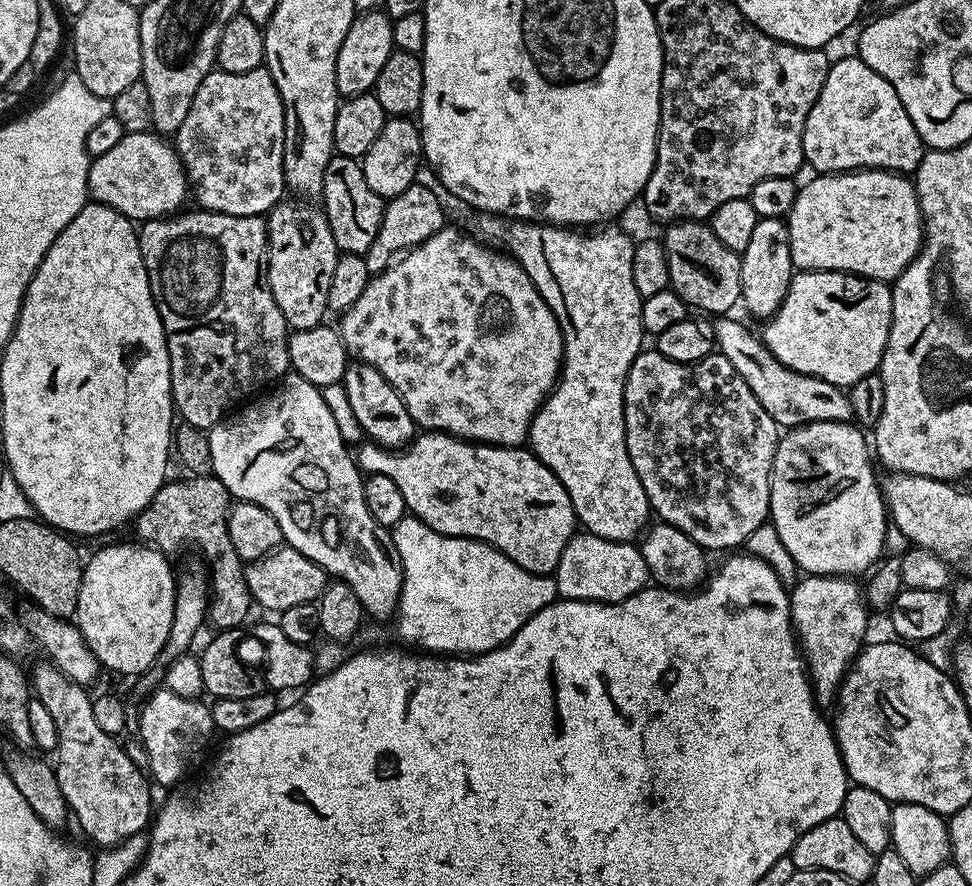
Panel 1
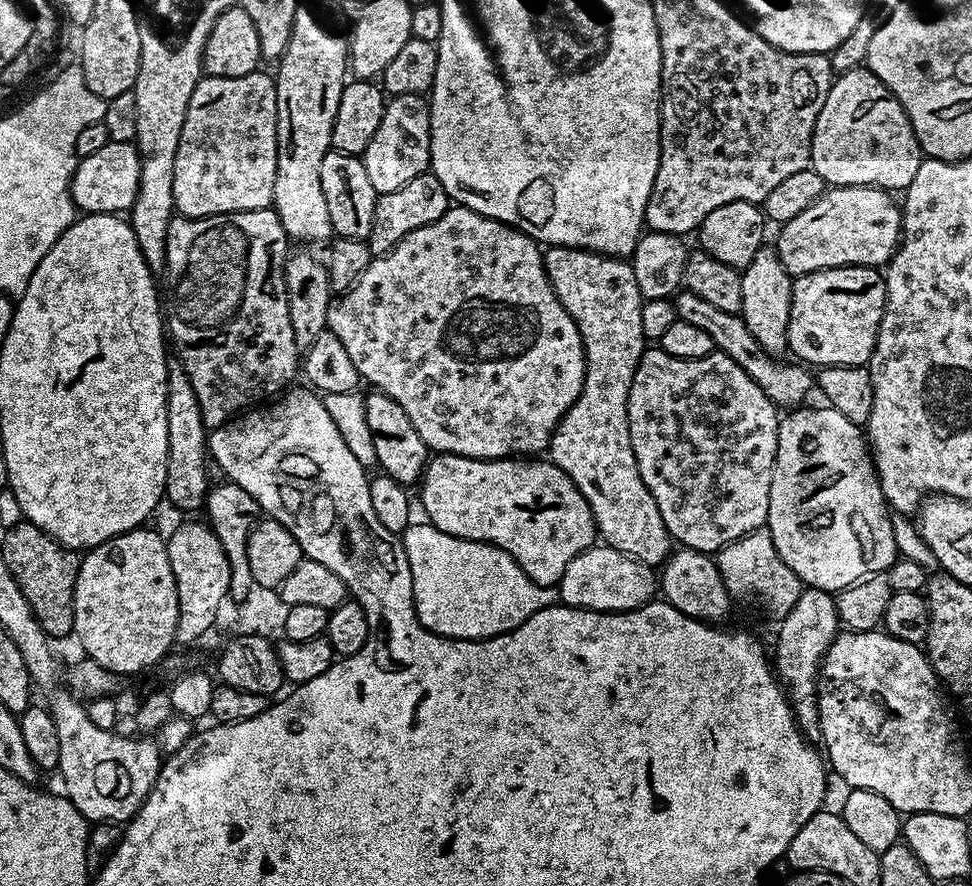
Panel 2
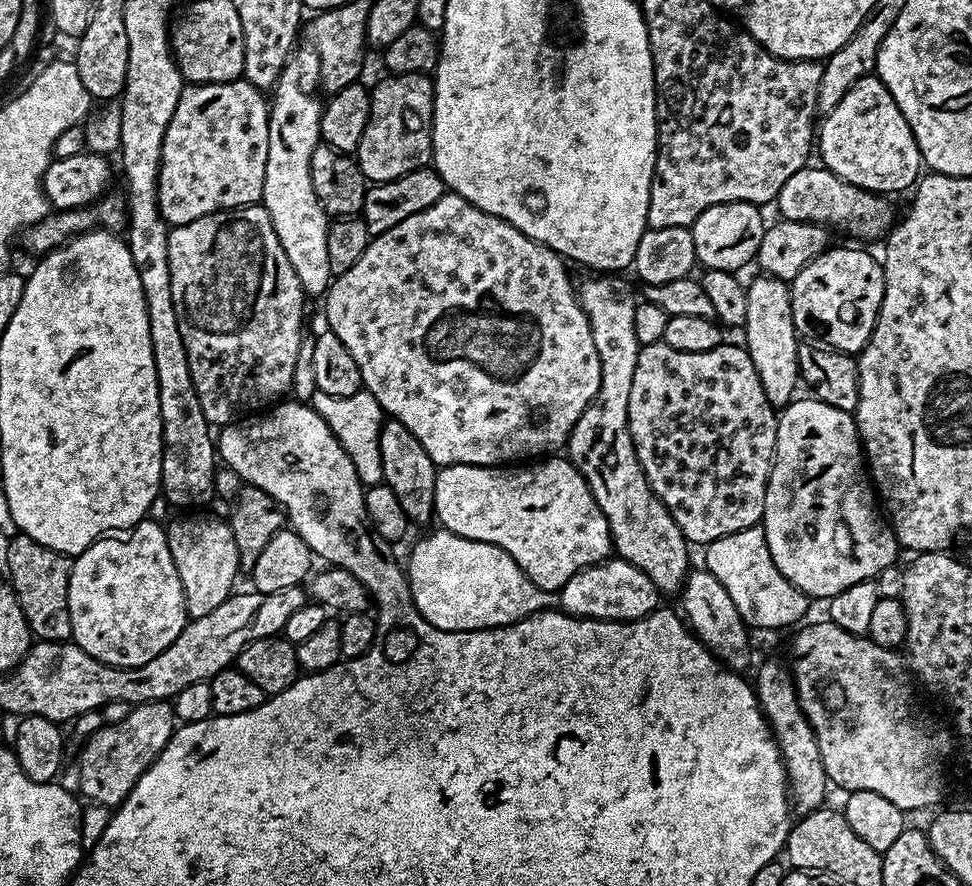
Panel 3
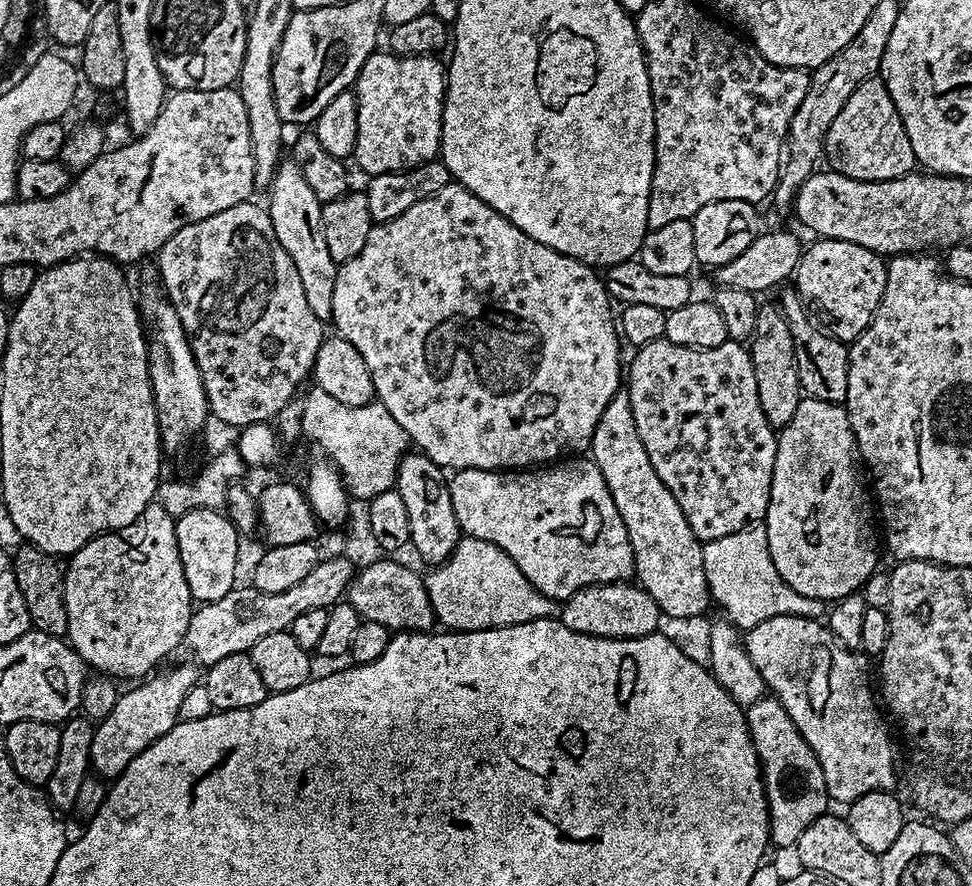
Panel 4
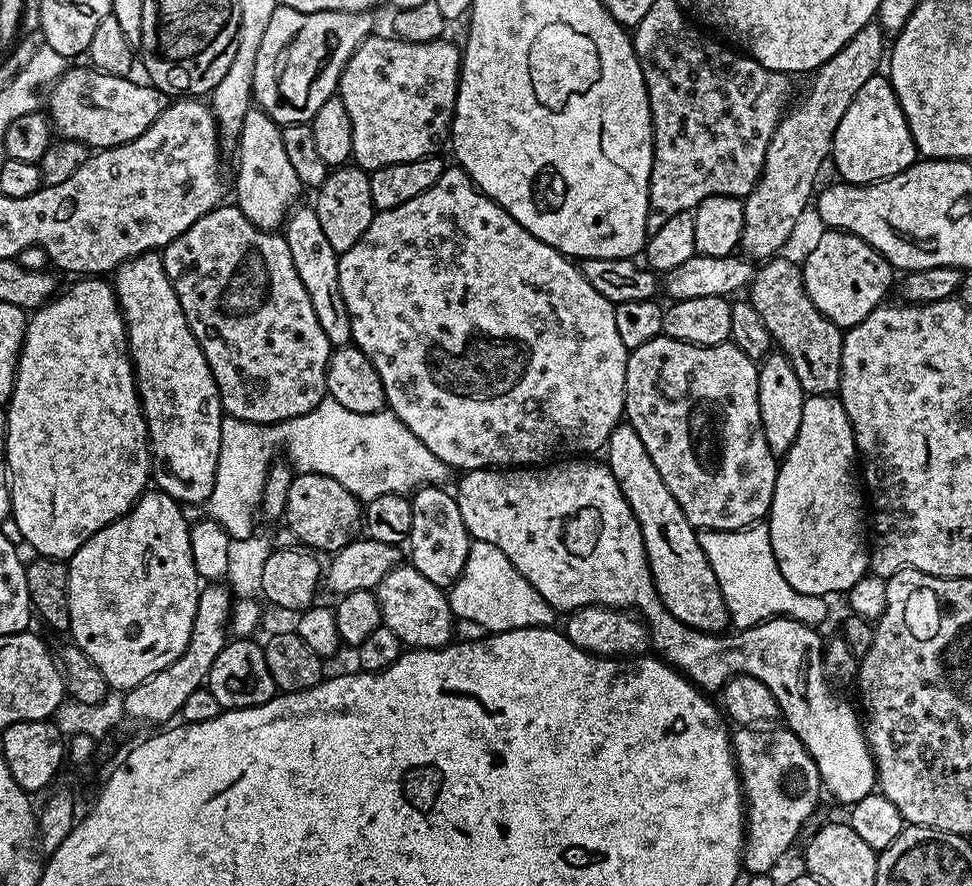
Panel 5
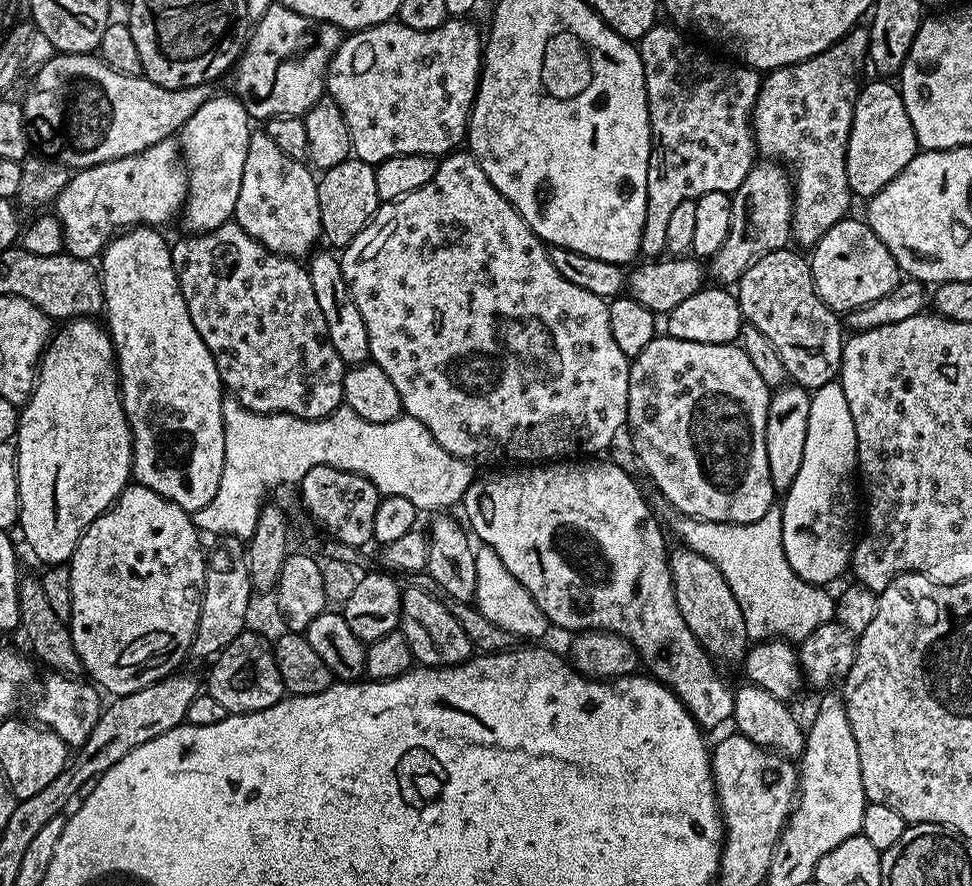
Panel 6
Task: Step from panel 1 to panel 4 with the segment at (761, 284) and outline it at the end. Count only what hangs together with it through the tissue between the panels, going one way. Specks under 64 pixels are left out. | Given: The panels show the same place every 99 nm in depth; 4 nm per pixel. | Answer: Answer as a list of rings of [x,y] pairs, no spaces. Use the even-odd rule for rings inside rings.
[[[765,303],[758,310],[750,351],[754,378],[758,378],[758,402],[762,402],[762,414],[766,414],[766,422],[773,430],[779,430],[788,425],[790,418],[794,418],[794,410],[798,410],[802,399],[802,389],[796,369],[796,343],[783,311],[775,303],[772,304]]]

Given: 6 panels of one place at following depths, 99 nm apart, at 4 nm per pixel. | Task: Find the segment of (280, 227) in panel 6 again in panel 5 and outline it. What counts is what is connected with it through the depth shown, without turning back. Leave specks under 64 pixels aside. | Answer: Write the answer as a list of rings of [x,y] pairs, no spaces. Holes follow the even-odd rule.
[[[251,107],[248,109],[246,118],[242,122],[242,130],[238,147],[240,147],[240,161],[236,164],[236,200],[235,207],[242,210],[242,214],[246,214],[246,218],[250,218],[250,222],[254,222],[254,226],[265,230],[276,230],[287,221],[293,208],[297,207],[296,200],[302,193],[302,185],[295,172],[294,166],[290,166],[290,158],[286,154],[285,148],[282,146],[282,134],[280,133],[281,125],[276,124],[261,108]]]

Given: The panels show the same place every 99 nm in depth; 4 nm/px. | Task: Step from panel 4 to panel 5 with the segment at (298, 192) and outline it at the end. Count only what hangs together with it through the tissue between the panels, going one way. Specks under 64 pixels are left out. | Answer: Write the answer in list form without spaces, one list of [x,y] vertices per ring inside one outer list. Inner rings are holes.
[[[297,206],[292,209],[282,228],[284,241],[290,246],[290,258],[294,258],[294,270],[298,270],[298,278],[302,278],[302,286],[306,286],[306,294],[310,294],[310,302],[314,306],[314,314],[318,314],[318,322],[326,338],[334,346],[352,344],[350,314],[346,310],[346,302],[342,298],[342,286],[338,286],[338,253],[330,242],[326,242],[326,234],[322,234],[322,226],[318,222],[315,207]]]

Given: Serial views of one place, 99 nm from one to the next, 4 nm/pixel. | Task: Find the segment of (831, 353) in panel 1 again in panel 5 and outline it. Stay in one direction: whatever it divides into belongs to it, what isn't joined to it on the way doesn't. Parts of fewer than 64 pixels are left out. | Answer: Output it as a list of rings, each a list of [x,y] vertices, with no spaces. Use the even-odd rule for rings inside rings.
[[[824,230],[821,233],[816,245],[809,250],[808,257],[802,260],[806,294],[810,294],[810,302],[814,302],[814,306],[826,319],[834,322],[840,329],[847,330],[865,320],[874,309],[885,303],[887,296],[884,295],[892,284],[894,269],[881,252],[874,250],[854,234],[839,230]]]

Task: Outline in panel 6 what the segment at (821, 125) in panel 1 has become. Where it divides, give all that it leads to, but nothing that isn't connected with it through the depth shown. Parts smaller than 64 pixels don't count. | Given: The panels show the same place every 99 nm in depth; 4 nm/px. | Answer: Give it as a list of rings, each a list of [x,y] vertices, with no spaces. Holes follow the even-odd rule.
[[[876,78],[873,84],[865,83],[859,94],[856,96],[856,105],[854,106],[854,118],[852,119],[852,129],[850,138],[846,146],[846,178],[852,191],[853,197],[871,198],[878,194],[889,182],[894,179],[916,156],[918,145],[914,126],[910,126],[910,114],[906,114],[906,106],[900,97],[899,87],[895,83],[887,84],[887,79]]]

